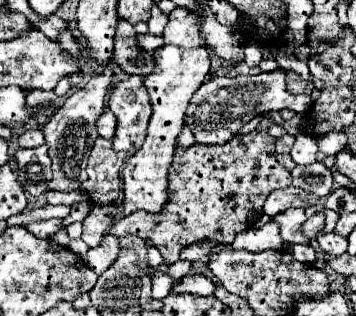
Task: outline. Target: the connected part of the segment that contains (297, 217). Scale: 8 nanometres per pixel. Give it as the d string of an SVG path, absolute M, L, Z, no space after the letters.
M287 209L285 213L279 213L277 217L273 217L273 221L277 221L281 225L281 233L283 233L285 241L311 245L311 239L301 233L303 223L307 221L307 215L303 209Z

